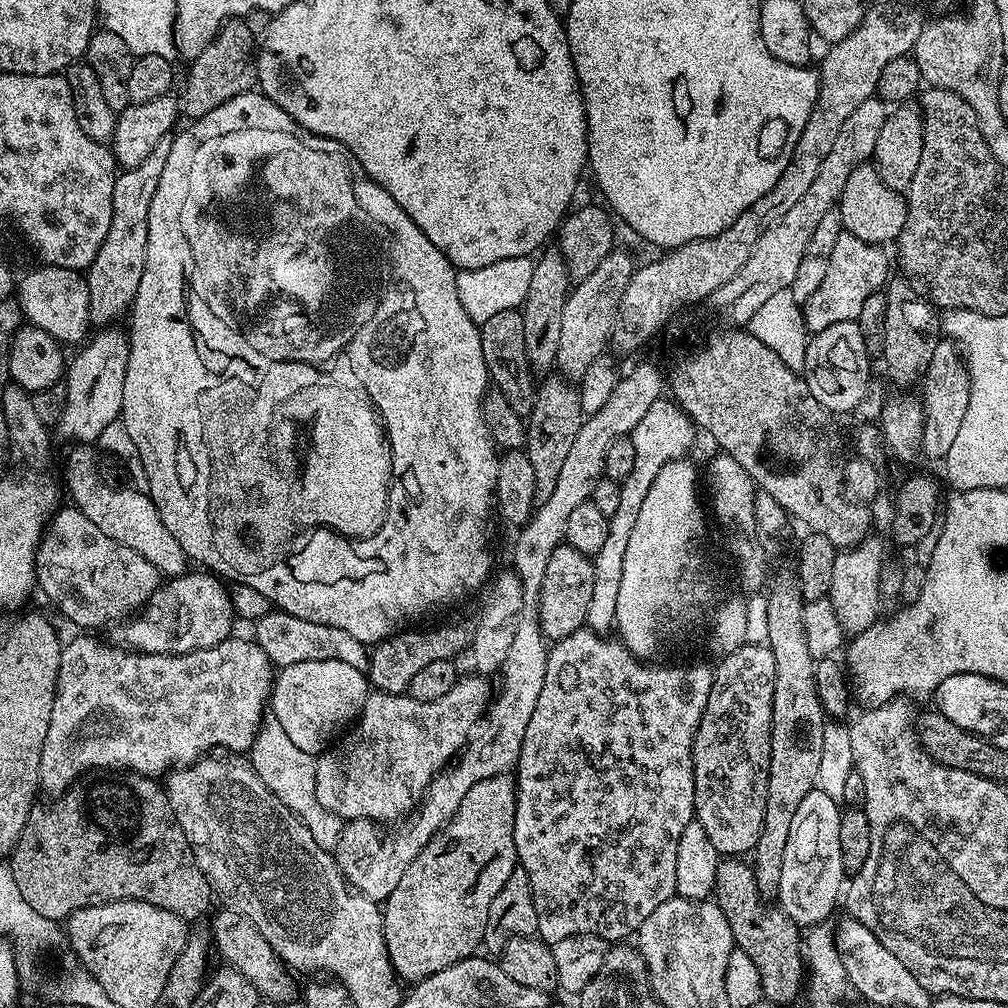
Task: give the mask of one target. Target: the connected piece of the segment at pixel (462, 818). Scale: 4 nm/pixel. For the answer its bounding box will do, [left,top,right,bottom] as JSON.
[383,773,518,981]

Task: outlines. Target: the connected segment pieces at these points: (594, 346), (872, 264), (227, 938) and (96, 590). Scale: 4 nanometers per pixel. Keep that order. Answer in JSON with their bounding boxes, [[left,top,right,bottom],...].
[[556,250,634,381],[803,231,890,334],[210,910,298,1004],[36,506,162,630]]

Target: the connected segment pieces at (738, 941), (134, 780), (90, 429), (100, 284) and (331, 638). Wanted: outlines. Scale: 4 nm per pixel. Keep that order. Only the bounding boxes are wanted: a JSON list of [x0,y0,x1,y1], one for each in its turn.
[[714,858,806,1004],[10,772,214,922],[58,326,130,444],[86,139,171,326],[254,610,369,669]]

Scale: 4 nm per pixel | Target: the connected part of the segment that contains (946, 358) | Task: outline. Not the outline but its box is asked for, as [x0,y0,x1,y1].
[922,347,972,462]

